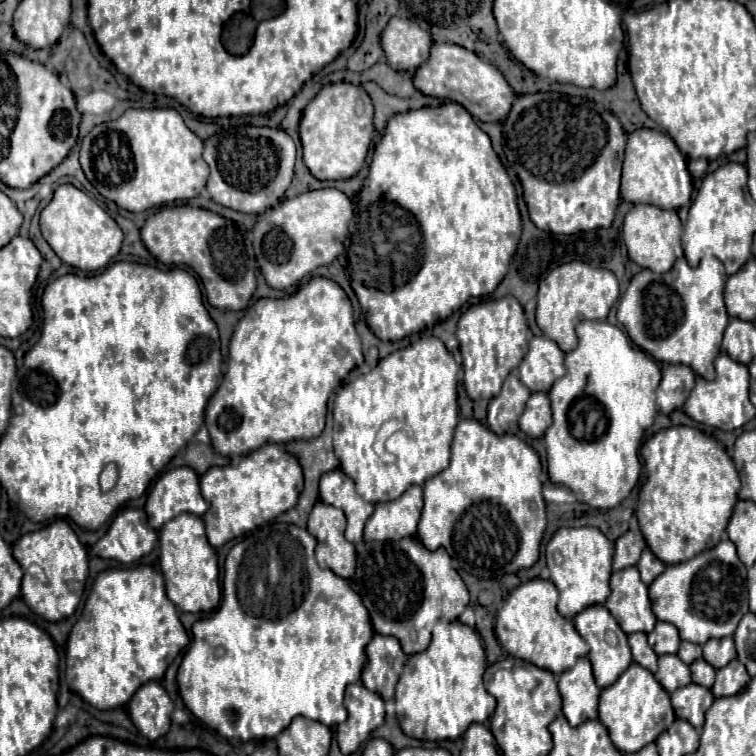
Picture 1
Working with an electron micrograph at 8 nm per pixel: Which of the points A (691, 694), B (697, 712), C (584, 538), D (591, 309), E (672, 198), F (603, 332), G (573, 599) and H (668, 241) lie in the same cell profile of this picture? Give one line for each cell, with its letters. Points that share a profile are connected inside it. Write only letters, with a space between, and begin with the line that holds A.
A B
C G
D
E
F
H

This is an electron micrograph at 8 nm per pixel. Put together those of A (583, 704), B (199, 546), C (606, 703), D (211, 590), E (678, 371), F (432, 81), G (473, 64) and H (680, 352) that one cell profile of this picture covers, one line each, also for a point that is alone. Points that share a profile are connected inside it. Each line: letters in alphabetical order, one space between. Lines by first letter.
A
B D
C
E
F G
H

